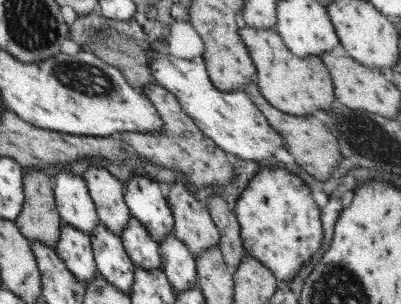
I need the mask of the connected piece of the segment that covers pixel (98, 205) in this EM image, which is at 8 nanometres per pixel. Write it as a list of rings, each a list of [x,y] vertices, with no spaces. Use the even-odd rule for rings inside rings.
[[[89,165],[83,175],[89,197],[92,199],[99,223],[105,225],[111,233],[120,236],[123,227],[127,225],[127,219],[130,217],[129,210],[123,201],[123,189],[121,183],[111,175],[105,168]]]

